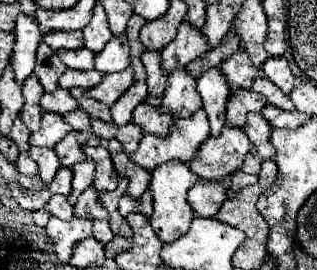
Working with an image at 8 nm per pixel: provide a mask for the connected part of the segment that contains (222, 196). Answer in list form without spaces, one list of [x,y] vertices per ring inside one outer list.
[[[197,182],[187,192],[189,206],[193,208],[195,216],[201,218],[213,218],[225,200],[227,200],[225,186],[207,186],[205,182]]]

